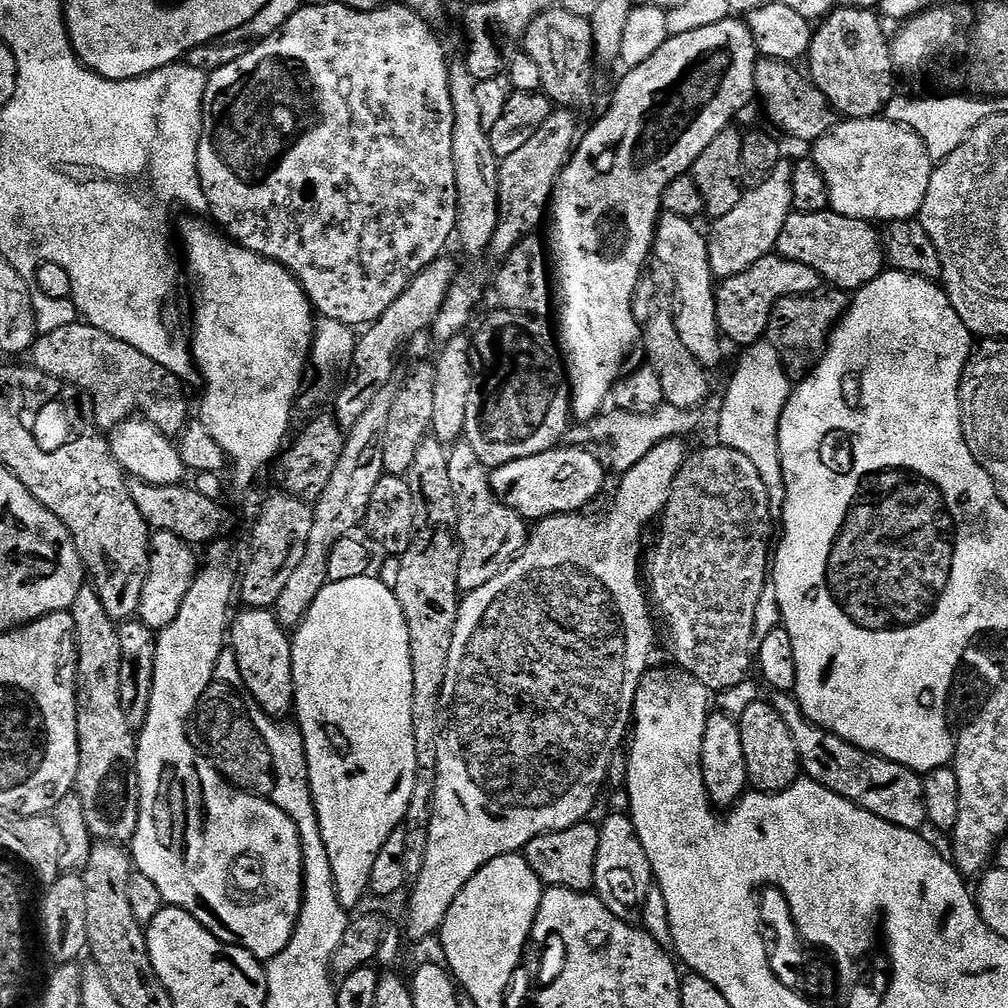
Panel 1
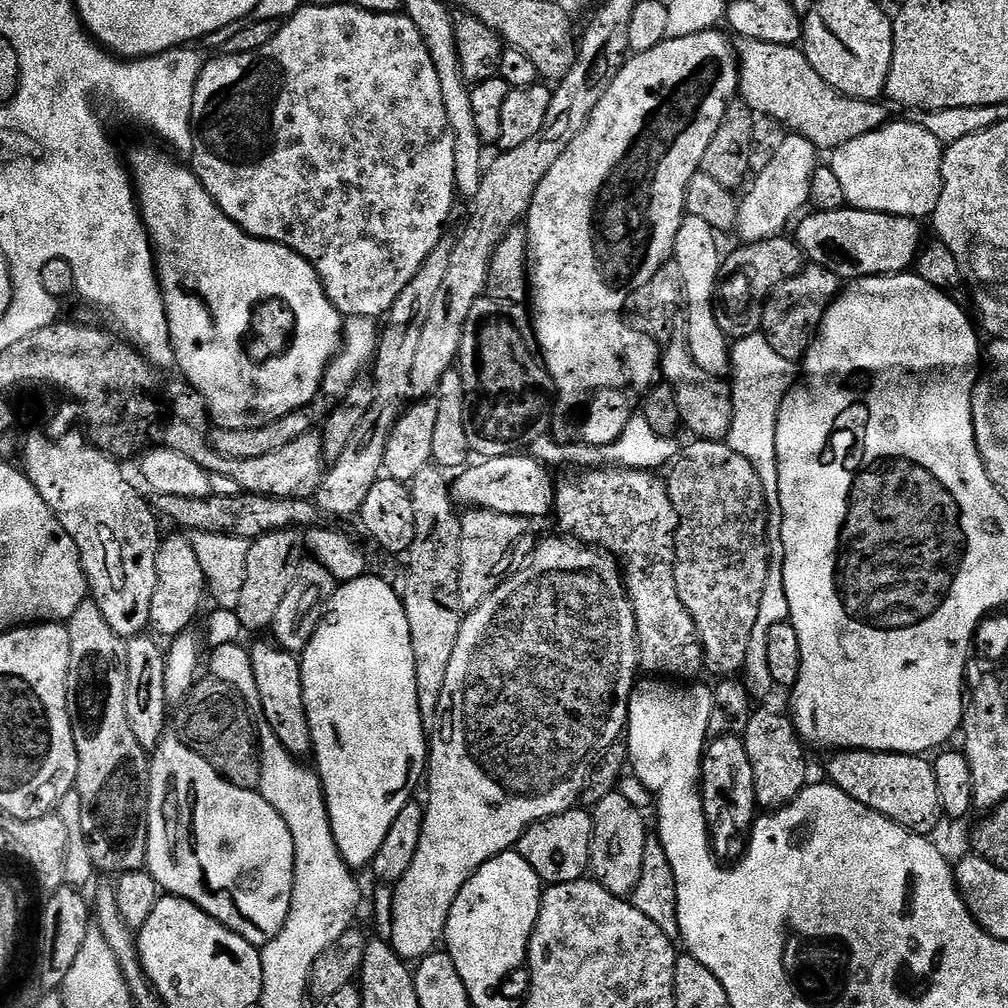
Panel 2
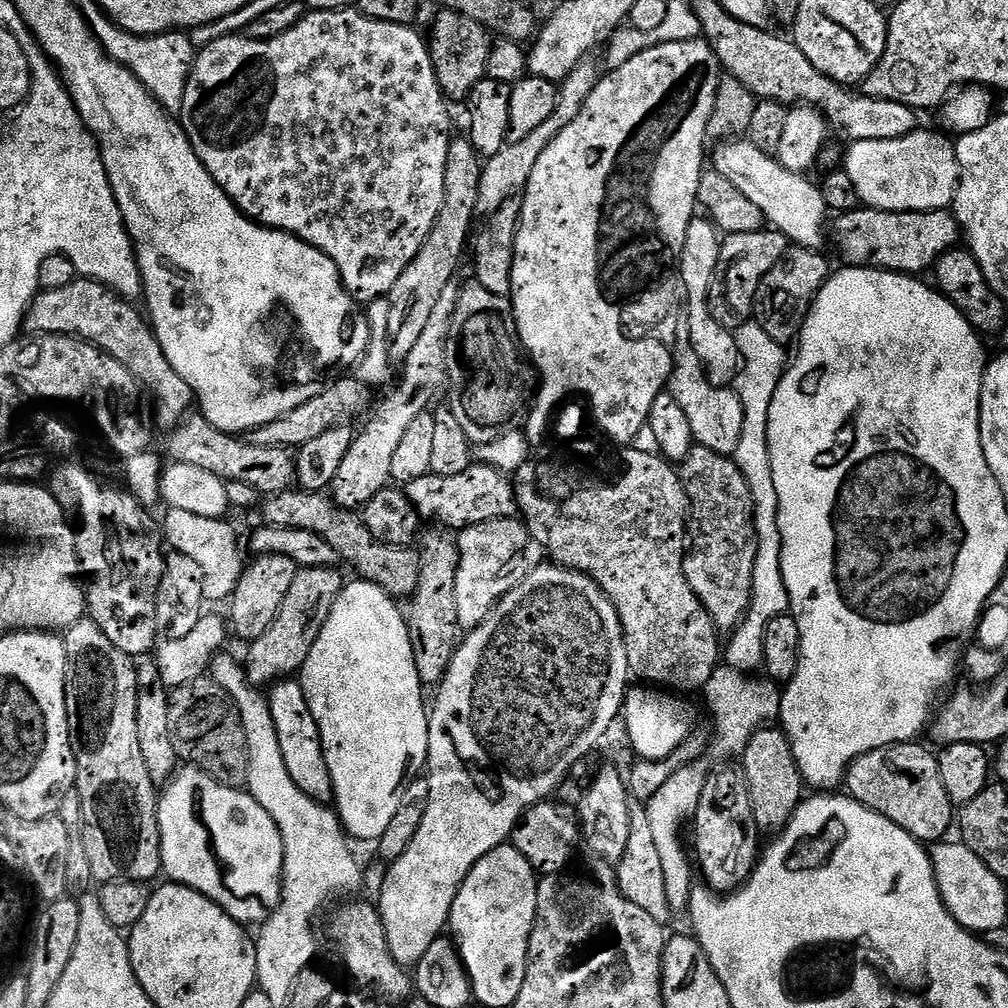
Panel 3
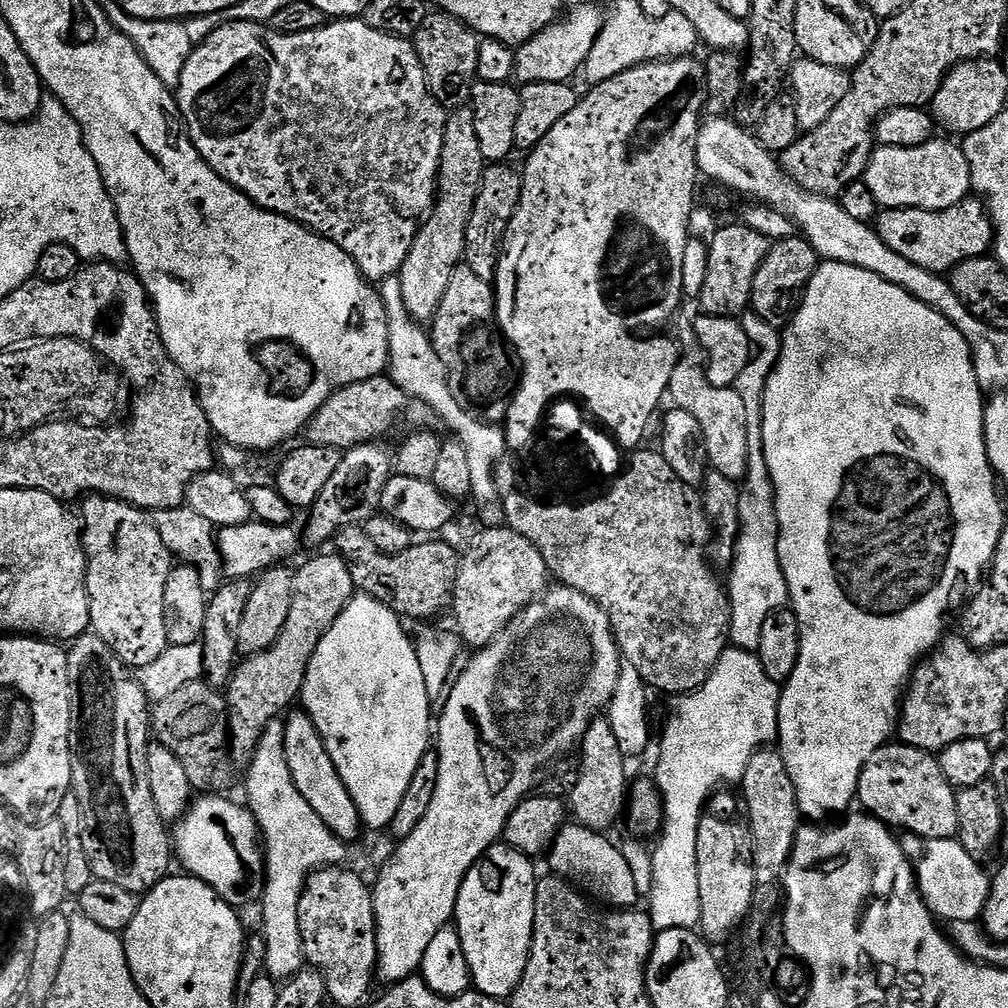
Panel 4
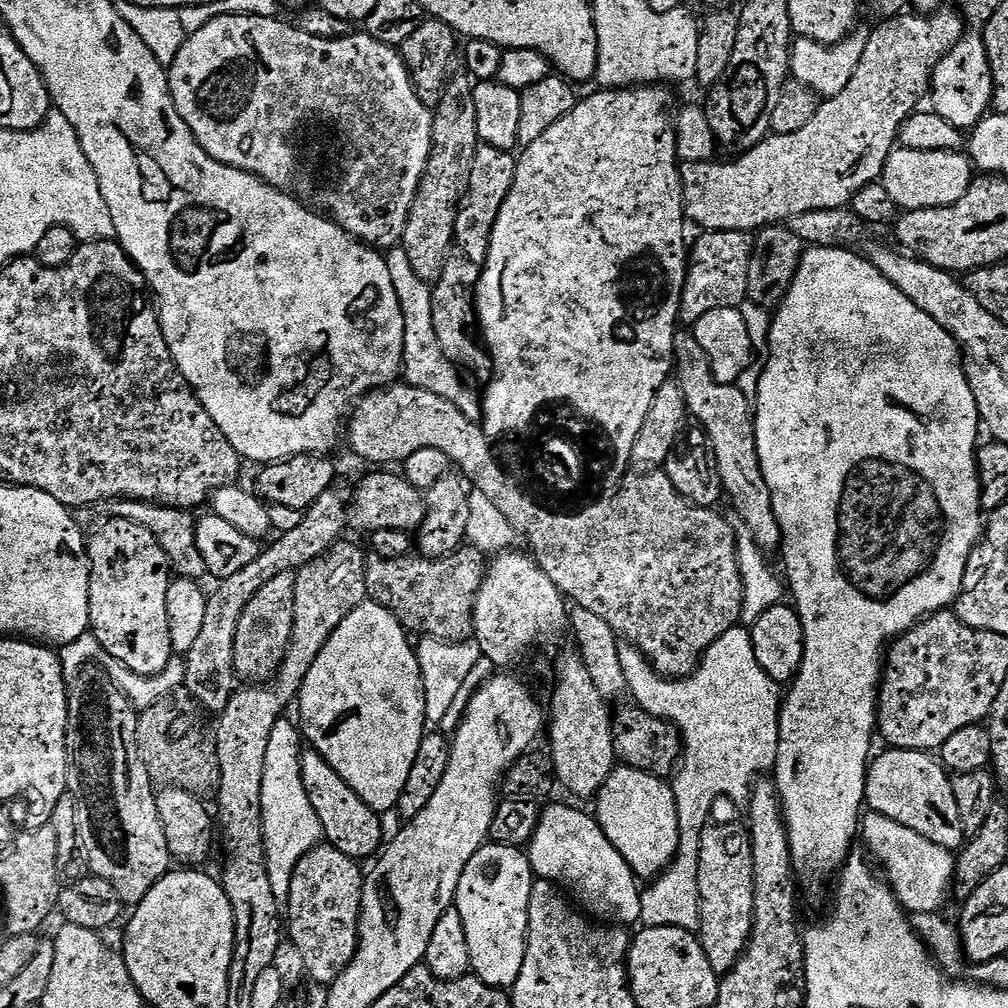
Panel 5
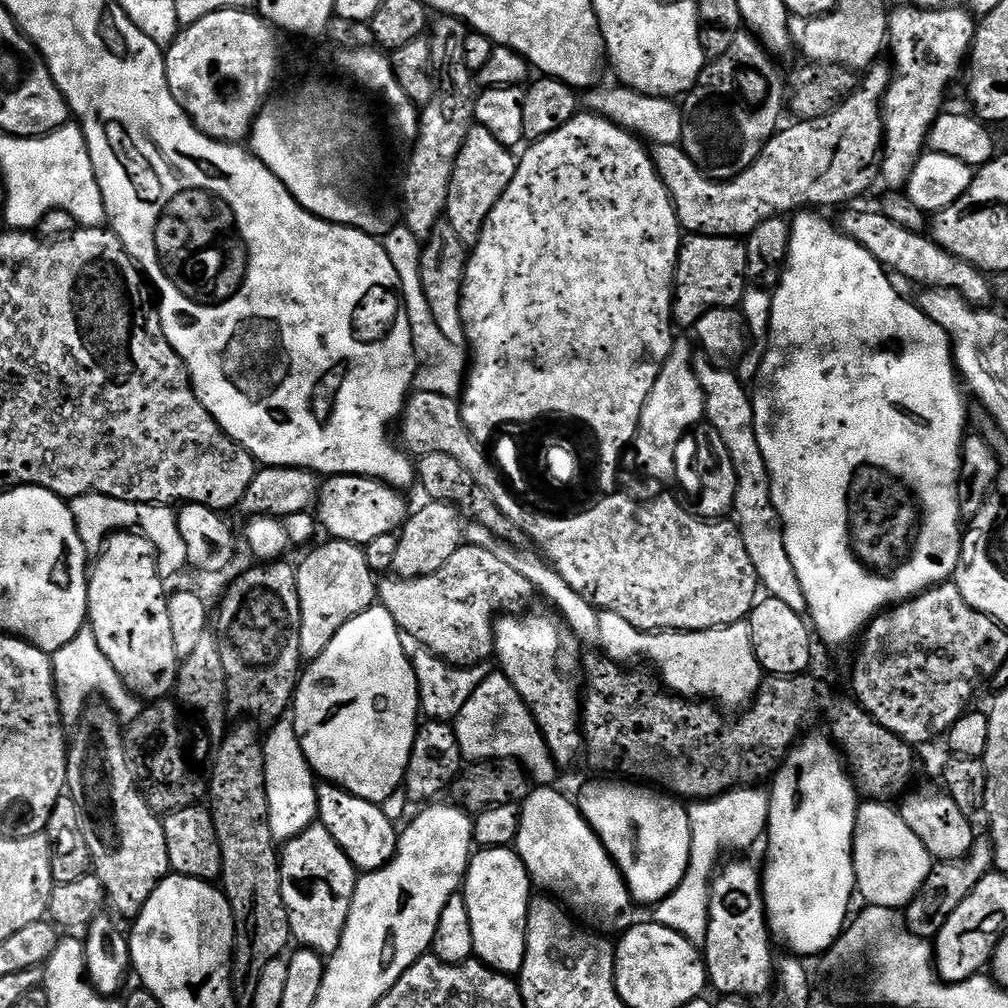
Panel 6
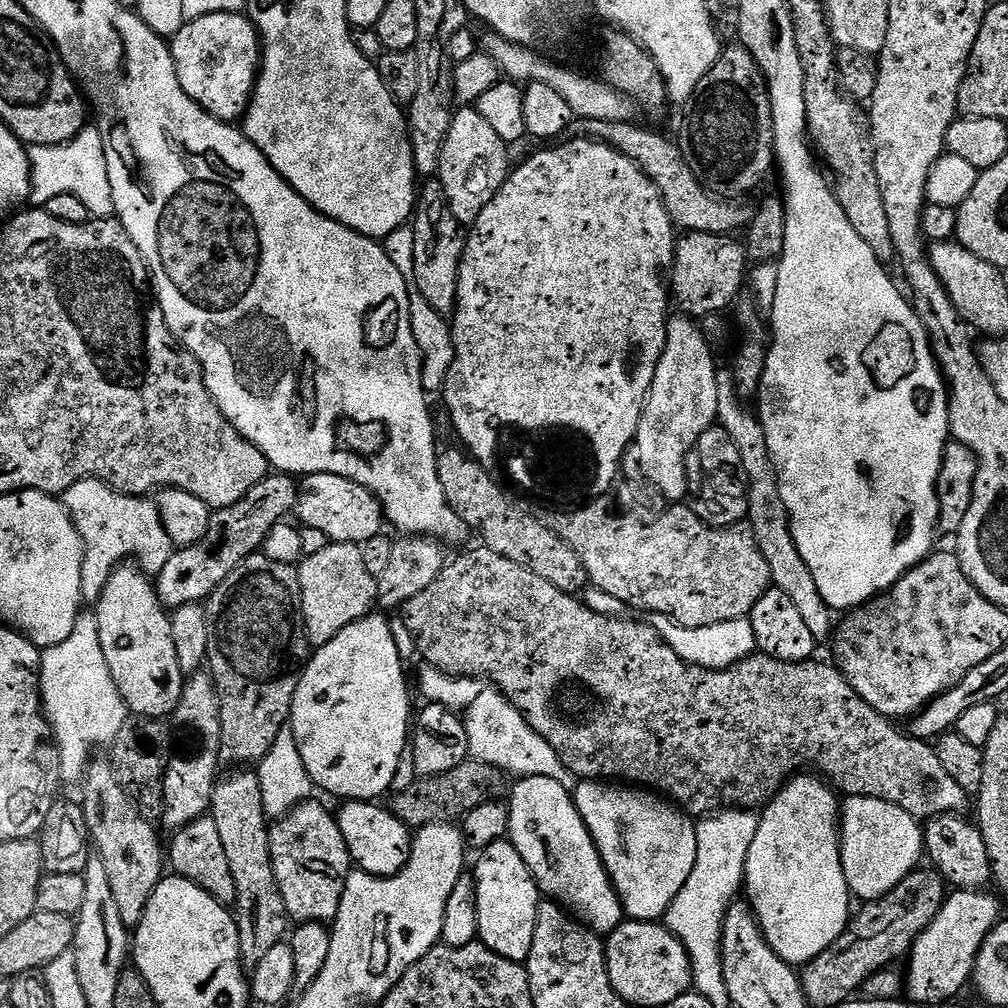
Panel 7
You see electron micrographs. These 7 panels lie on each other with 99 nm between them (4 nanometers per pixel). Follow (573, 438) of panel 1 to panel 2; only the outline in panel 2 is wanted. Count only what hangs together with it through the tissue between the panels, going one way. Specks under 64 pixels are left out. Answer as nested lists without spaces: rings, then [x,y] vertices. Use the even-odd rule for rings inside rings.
[[[637,414],[632,416],[618,439],[604,447],[590,447],[580,440],[561,442],[545,434],[536,438],[526,450],[530,456],[548,468],[572,465],[580,468],[579,470],[596,470],[605,466],[615,466],[656,472],[662,467],[665,469],[679,455],[680,444],[675,440],[672,436],[658,435],[651,429],[649,420],[642,414]]]

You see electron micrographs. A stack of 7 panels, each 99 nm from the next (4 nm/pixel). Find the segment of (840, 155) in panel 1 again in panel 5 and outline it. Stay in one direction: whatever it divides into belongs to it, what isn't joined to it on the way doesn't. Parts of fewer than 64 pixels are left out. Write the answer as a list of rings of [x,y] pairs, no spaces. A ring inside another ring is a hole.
[[[909,148],[893,149],[887,158],[881,183],[894,198],[897,207],[904,210],[914,208],[941,208],[951,206],[966,194],[974,179],[974,168],[967,155],[960,152],[923,152]]]

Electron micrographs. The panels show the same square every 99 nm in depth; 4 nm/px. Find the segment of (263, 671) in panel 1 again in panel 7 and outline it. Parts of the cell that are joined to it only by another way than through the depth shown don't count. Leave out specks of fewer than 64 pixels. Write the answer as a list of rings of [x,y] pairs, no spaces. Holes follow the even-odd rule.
[[[350,800],[341,803],[340,812],[336,816],[338,826],[342,830],[342,838],[346,842],[352,863],[359,871],[371,876],[396,876],[408,865],[412,853],[413,833],[387,807],[379,808],[379,803],[366,800]]]

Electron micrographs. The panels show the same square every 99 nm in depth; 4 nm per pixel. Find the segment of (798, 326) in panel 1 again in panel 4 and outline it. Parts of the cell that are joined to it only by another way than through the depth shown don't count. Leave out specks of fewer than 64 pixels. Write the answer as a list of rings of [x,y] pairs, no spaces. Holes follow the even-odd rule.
[[[797,234],[785,240],[775,241],[769,247],[762,266],[758,266],[758,274],[754,274],[754,286],[752,287],[751,311],[757,312],[770,326],[785,329],[792,319],[796,305],[800,303],[802,289],[808,285],[810,278],[818,267],[818,257],[814,246]]]

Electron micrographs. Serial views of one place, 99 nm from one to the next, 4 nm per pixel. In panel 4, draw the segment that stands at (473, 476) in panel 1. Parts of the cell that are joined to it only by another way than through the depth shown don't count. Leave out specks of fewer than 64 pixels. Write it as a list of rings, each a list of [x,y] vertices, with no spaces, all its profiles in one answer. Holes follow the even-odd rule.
[[[507,526],[484,528],[477,534],[476,540],[477,544],[468,553],[463,553],[450,605],[450,612],[456,615],[455,631],[463,643],[468,648],[472,647],[472,650],[479,650],[491,643],[520,610],[528,607],[550,584],[550,573],[542,554],[513,528]]]

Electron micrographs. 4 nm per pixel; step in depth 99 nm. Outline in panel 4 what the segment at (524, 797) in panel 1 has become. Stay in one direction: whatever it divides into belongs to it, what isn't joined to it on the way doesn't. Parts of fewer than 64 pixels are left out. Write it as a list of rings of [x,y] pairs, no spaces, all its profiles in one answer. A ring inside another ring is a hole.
[[[552,586],[547,589],[539,598],[532,601],[526,608],[522,608],[518,615],[489,643],[486,647],[479,649],[476,656],[464,668],[464,673],[455,677],[454,683],[447,689],[446,699],[443,701],[444,713],[439,713],[438,727],[434,732],[434,751],[440,758],[438,766],[438,787],[434,790],[434,802],[430,802],[430,811],[426,818],[418,822],[414,834],[410,834],[405,840],[399,841],[396,845],[396,853],[385,863],[384,868],[379,869],[380,876],[374,880],[372,888],[372,901],[376,911],[376,941],[378,942],[378,954],[376,962],[378,965],[378,976],[382,981],[395,982],[406,980],[419,969],[422,958],[426,954],[426,946],[430,946],[434,934],[438,930],[449,927],[450,921],[456,914],[456,899],[460,893],[462,882],[466,874],[471,870],[473,864],[483,856],[484,851],[491,848],[504,835],[504,827],[510,818],[510,814],[517,808],[524,797],[537,787],[538,777],[547,769],[553,760],[563,757],[565,754],[577,747],[583,736],[590,731],[593,720],[597,719],[607,709],[612,701],[614,686],[618,686],[618,674],[622,657],[620,648],[616,645],[616,639],[610,626],[610,618],[586,594],[582,594],[573,588],[563,586]]]

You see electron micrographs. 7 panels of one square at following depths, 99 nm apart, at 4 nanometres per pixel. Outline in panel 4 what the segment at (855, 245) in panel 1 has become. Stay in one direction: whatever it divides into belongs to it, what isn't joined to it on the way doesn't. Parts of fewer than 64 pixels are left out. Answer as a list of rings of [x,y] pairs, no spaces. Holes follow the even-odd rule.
[[[965,198],[942,210],[925,208],[889,208],[881,211],[874,221],[876,233],[902,258],[941,274],[951,273],[964,260],[988,256],[994,248],[992,217],[980,198]]]

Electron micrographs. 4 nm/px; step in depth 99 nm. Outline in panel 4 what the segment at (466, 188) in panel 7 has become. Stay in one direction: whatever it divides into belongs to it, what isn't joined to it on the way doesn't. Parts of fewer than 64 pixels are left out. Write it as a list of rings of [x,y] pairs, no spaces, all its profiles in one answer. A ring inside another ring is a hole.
[[[492,162],[485,167],[478,198],[474,202],[474,214],[470,214],[470,222],[466,226],[463,263],[468,264],[470,270],[474,270],[474,274],[478,274],[478,278],[487,284],[492,284],[496,279],[504,235],[508,233],[508,223],[516,212],[524,185],[523,175],[517,169],[515,172],[510,165],[508,162]]]

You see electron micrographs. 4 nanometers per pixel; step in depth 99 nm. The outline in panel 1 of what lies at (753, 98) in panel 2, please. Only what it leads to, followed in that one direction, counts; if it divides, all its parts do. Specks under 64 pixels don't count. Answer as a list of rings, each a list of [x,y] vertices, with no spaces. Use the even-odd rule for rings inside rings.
[[[757,59],[756,90],[758,100],[764,103],[768,116],[784,132],[789,132],[796,140],[815,142],[827,135],[834,127],[834,109],[828,99],[818,90],[811,79],[806,78],[799,67],[787,60]]]

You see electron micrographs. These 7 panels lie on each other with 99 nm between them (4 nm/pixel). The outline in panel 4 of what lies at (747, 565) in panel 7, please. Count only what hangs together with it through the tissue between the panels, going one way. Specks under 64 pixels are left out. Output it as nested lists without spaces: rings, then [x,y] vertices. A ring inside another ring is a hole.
[[[381,374],[336,389],[332,397],[314,414],[314,418],[310,418],[306,440],[309,444],[323,448],[356,448],[359,444],[371,444],[384,438],[380,436],[390,435],[403,416],[416,430],[431,429],[432,423],[436,424],[438,420],[436,412],[430,406],[426,406],[421,400],[410,402],[410,397],[392,381],[391,375]],[[646,450],[643,456],[636,457],[635,463],[632,463],[632,471],[628,472],[628,476],[624,477],[619,487],[608,496],[607,500],[601,500],[599,504],[593,504],[592,507],[588,508],[579,506],[577,511],[544,509],[538,508],[534,504],[528,504],[524,497],[519,496],[516,488],[513,488],[512,468],[496,465],[494,475],[500,501],[504,507],[504,518],[507,527],[513,528],[518,534],[522,534],[522,538],[529,540],[539,550],[546,562],[549,573],[555,579],[557,576],[560,579],[557,581],[563,587],[578,590],[582,594],[586,594],[586,598],[598,602],[598,606],[604,611],[606,618],[610,618],[612,633],[616,639],[616,645],[620,648],[623,663],[636,667],[638,674],[642,674],[642,678],[649,689],[656,691],[657,688],[660,692],[669,692],[669,697],[687,696],[689,692],[697,692],[706,682],[706,678],[710,678],[714,666],[722,658],[724,651],[730,647],[731,606],[725,585],[722,580],[720,584],[719,578],[712,573],[713,565],[706,555],[714,533],[712,525],[708,522],[708,515],[704,513],[704,502],[701,493],[693,485],[682,482],[682,478],[678,478],[678,474],[670,466],[670,462],[664,457],[664,453],[659,450]]]

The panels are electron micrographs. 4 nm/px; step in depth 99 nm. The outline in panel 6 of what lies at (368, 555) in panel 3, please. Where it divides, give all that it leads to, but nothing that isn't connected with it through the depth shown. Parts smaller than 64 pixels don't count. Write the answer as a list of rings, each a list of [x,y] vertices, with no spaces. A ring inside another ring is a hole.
[[[470,543],[461,544],[450,557],[450,562],[442,566],[434,574],[426,574],[422,578],[404,580],[401,576],[388,574],[378,584],[378,604],[385,608],[400,627],[401,633],[409,641],[417,640],[421,649],[427,649],[433,655],[444,660],[448,665],[473,666],[487,661],[496,647],[496,622],[501,614],[520,614],[529,607],[534,597],[534,589],[530,582],[518,574],[518,570],[502,562],[490,550]]]

